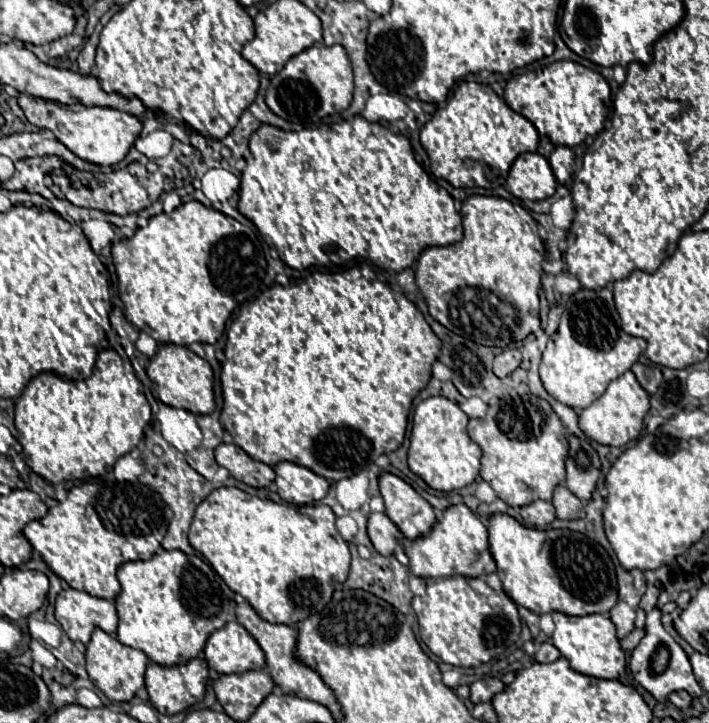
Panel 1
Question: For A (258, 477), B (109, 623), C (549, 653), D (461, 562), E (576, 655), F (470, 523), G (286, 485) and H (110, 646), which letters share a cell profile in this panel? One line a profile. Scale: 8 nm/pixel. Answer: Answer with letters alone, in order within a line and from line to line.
A
B
C
D F
E
G
H

